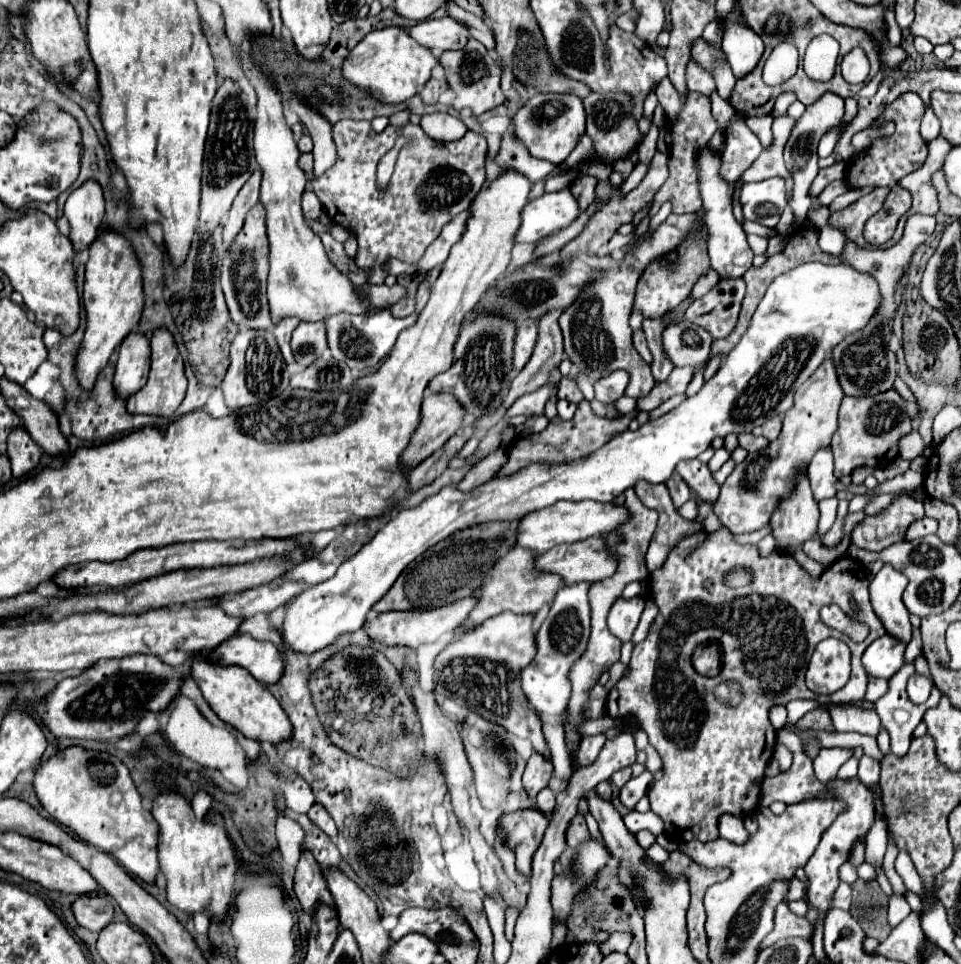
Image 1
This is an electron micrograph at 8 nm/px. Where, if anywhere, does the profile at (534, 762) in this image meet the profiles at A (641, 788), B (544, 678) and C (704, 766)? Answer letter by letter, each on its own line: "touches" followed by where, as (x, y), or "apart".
A: apart
B: touches (551, 763)
C: apart

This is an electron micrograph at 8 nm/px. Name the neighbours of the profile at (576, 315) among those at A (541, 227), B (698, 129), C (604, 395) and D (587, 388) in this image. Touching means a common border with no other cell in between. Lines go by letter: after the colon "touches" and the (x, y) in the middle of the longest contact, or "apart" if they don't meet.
A: apart
B: touches (683, 213)
C: touches (611, 373)
D: touches (585, 374)

